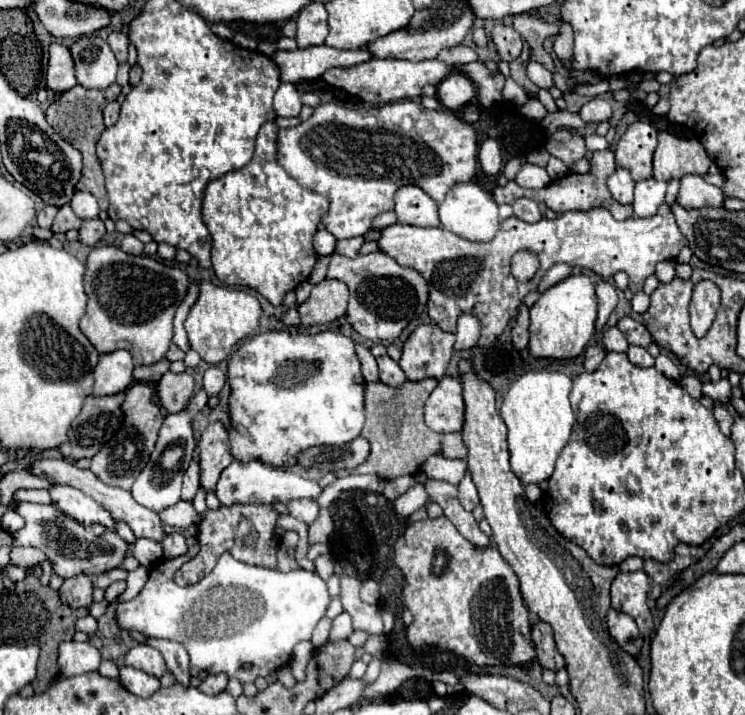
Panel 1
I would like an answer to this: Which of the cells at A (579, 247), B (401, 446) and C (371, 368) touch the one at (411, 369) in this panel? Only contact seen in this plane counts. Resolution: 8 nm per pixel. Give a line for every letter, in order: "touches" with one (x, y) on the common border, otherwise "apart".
A: touches (441, 327)
B: touches (423, 379)
C: apart

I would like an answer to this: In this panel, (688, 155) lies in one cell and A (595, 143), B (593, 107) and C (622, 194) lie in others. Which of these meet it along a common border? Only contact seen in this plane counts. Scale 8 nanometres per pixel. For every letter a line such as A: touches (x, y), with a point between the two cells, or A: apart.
A: apart
B: apart
C: apart

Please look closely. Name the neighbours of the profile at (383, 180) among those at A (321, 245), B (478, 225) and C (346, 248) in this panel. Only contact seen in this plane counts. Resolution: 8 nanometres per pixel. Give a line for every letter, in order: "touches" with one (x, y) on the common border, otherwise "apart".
A: touches (330, 233)
B: touches (455, 185)
C: touches (349, 237)

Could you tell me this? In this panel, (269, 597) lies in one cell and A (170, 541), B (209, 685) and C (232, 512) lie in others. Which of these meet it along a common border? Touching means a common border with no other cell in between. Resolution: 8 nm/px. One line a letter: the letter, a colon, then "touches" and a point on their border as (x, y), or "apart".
A: touches (182, 553)
B: touches (220, 672)
C: touches (215, 564)

